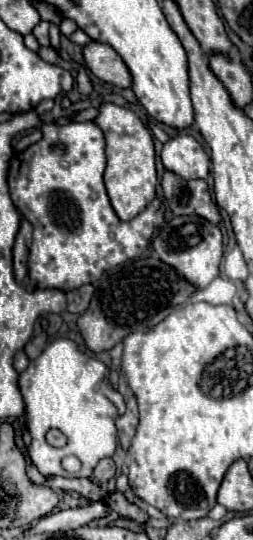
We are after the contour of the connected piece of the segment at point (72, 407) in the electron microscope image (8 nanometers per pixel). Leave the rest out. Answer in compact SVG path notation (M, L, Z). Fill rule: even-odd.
M60 338L48 344L44 352L28 364L28 368L20 374L18 386L26 404L26 426L32 434L28 456L42 474L90 478L98 460L114 454L118 444L114 422L124 414L126 404L124 398L110 388L108 368L104 362L80 352L72 340ZM50 428L62 430L68 436L68 446L52 448L50 444L46 444L44 436ZM70 454L82 462L82 468L74 474L62 468L62 458Z

